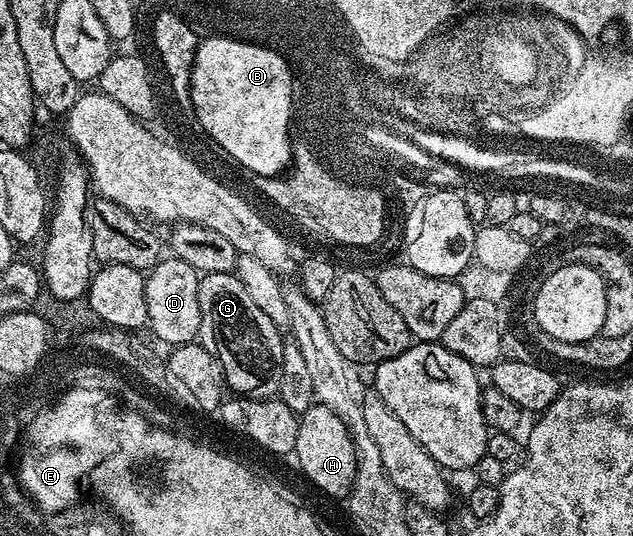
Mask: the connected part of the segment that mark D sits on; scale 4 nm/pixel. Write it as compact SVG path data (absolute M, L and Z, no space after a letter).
M176 258L158 259L145 276L147 328L168 346L194 343L201 334L199 314L199 273L185 261Z

